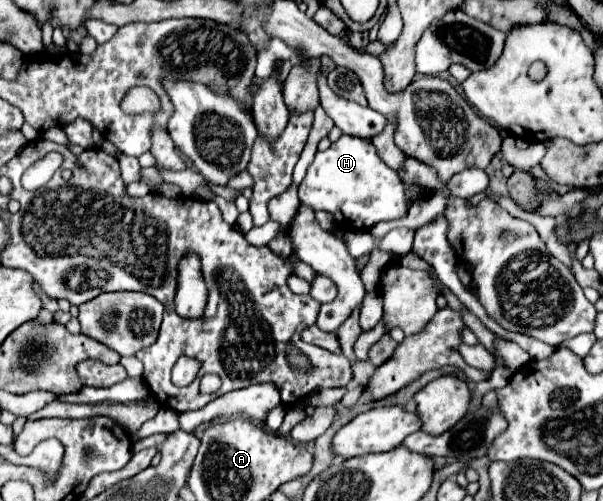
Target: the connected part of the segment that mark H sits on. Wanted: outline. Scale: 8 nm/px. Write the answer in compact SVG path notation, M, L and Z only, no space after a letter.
M343 134L337 142L331 144L329 150L317 152L313 164L307 168L307 176L299 184L299 200L309 204L315 210L331 212L335 218L335 224L341 230L371 230L381 220L395 220L403 218L407 214L407 198L405 198L405 186L399 180L397 172L389 168L379 156L371 142L355 136Z

